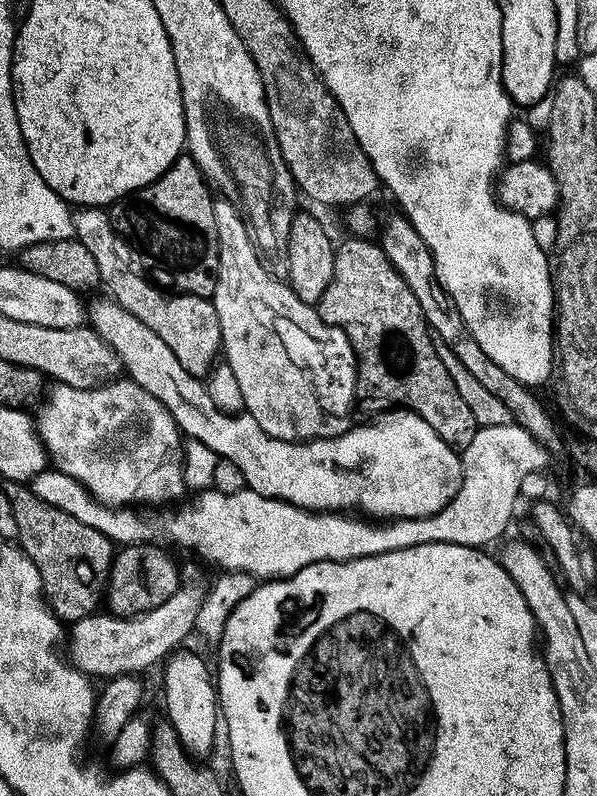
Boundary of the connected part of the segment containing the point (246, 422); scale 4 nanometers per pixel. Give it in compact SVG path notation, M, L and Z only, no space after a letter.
M111 298L103 299L104 300L96 300L93 304L89 303L87 305L86 320L91 327L95 328L97 334L102 338L102 342L106 342L112 347L117 358L120 359L127 379L133 380L138 386L142 386L142 390L146 390L146 394L154 394L154 398L158 398L158 402L162 402L162 404L170 410L170 414L180 428L181 433L183 433L188 440L202 442L202 446L210 446L210 450L214 450L214 454L219 459L234 462L234 466L238 466L238 470L242 470L245 485L251 488L253 492L257 492L263 496L269 496L275 500L285 500L299 508L307 508L309 512L344 512L345 510L355 510L357 513L367 514L372 518L401 520L402 518L422 518L423 516L429 516L438 510L442 510L442 506L449 504L454 498L456 491L460 489L460 484L464 481L464 466L457 449L449 448L445 440L436 433L434 426L430 426L430 422L426 422L418 414L409 412L406 408L398 408L391 414L384 414L379 418L373 419L376 420L373 424L364 424L361 428L359 428L359 426L353 426L349 428L347 432L343 432L341 436L331 436L325 440L297 442L295 440L270 438L270 434L266 434L266 430L262 430L262 426L258 426L258 422L254 422L252 416L247 414L231 416L222 410L218 410L218 406L214 406L214 402L210 398L205 381L201 379L201 377L186 374L186 369L179 364L178 358L174 358L173 352L170 351L170 346L166 346L166 342L162 342L162 338L158 338L158 334L154 334L154 330L150 330L150 326L146 326L146 322L138 322L138 318L134 318L134 314L130 314L130 310L122 310L122 306L118 306L115 300Z

